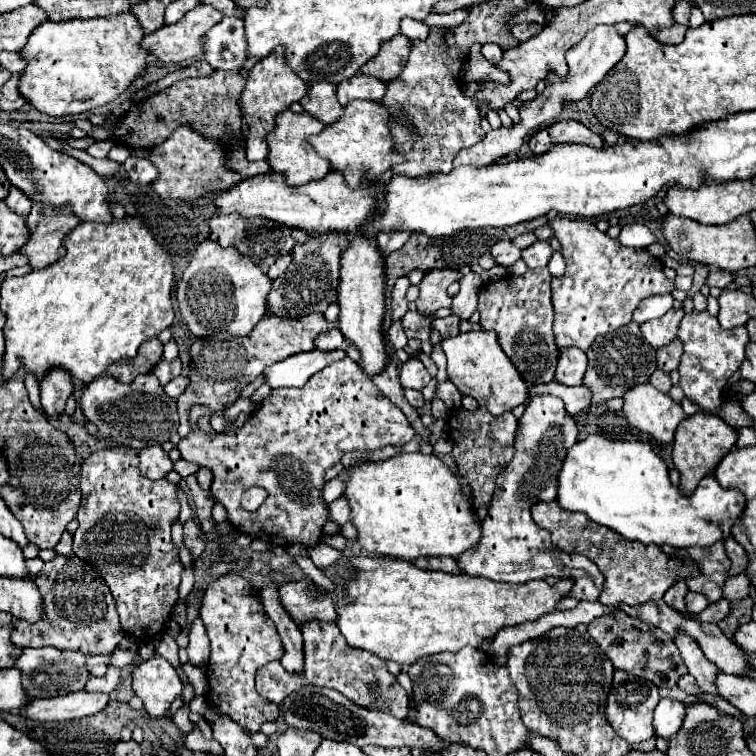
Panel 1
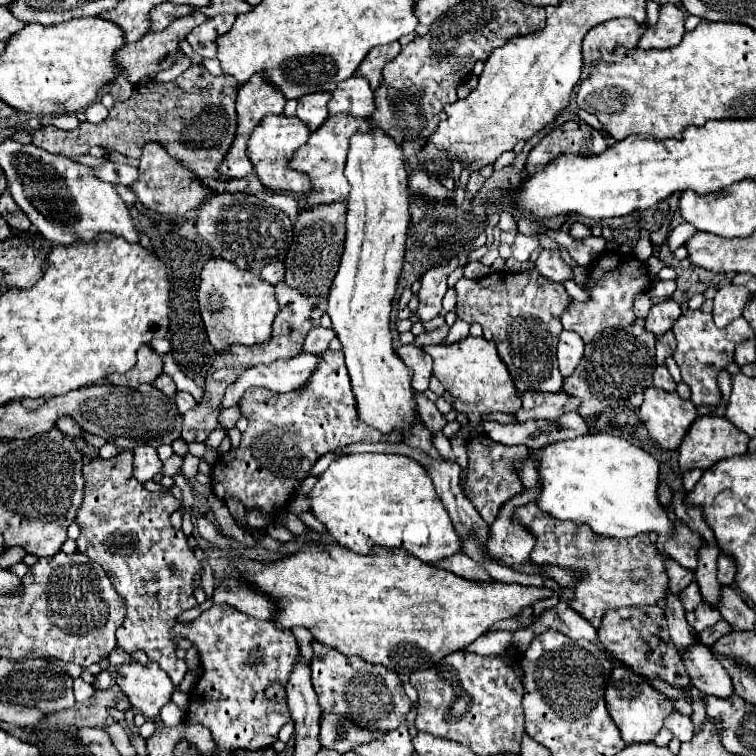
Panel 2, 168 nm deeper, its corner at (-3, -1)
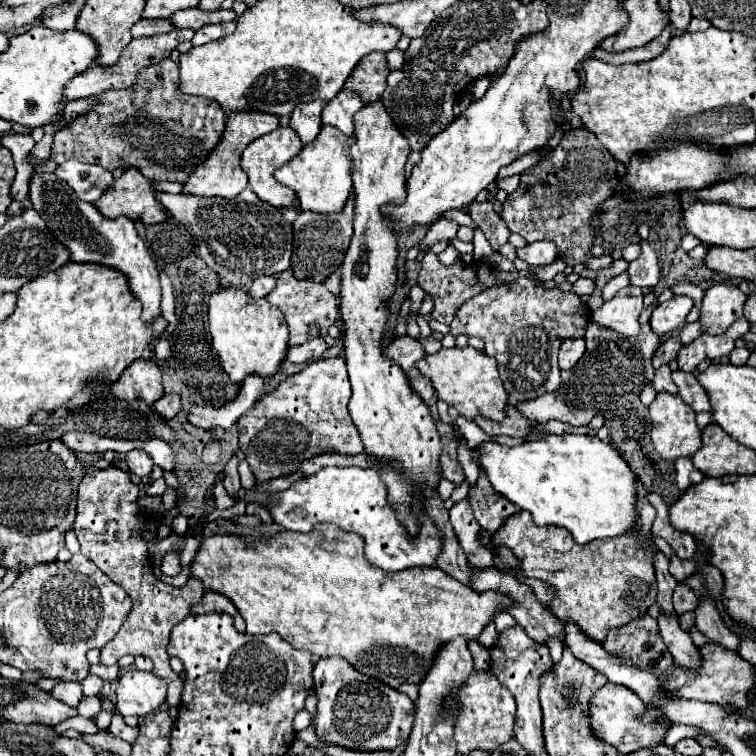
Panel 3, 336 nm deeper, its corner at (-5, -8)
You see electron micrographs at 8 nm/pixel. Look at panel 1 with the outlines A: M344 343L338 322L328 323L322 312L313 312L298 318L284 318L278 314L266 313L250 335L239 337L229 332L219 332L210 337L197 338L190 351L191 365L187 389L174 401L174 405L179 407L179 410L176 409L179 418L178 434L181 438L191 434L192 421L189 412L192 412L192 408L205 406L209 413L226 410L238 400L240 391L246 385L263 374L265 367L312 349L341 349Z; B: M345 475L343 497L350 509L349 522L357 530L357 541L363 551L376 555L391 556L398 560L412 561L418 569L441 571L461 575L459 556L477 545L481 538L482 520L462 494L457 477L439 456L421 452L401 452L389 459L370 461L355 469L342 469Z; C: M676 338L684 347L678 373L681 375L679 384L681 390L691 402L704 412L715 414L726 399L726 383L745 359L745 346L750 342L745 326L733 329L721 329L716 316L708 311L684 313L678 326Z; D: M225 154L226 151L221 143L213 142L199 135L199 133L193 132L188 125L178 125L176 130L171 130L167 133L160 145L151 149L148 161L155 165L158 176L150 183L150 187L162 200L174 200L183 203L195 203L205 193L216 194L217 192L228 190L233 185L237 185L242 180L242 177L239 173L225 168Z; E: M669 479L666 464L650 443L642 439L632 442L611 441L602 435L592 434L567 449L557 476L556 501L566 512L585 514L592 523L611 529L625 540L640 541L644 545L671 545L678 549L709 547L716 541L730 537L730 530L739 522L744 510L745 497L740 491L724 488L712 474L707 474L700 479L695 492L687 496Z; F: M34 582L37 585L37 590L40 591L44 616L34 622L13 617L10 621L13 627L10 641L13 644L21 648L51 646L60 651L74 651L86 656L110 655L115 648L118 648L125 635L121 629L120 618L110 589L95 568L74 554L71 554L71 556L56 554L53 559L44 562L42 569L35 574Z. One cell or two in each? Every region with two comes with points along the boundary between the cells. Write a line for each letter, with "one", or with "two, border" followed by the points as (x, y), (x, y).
A: two, border (337, 328), (331, 327), (321, 332), (313, 341), (314, 348)
B: two, border (457, 558), (452, 556), (421, 556), (413, 561)
C: one
D: one
E: one
F: one

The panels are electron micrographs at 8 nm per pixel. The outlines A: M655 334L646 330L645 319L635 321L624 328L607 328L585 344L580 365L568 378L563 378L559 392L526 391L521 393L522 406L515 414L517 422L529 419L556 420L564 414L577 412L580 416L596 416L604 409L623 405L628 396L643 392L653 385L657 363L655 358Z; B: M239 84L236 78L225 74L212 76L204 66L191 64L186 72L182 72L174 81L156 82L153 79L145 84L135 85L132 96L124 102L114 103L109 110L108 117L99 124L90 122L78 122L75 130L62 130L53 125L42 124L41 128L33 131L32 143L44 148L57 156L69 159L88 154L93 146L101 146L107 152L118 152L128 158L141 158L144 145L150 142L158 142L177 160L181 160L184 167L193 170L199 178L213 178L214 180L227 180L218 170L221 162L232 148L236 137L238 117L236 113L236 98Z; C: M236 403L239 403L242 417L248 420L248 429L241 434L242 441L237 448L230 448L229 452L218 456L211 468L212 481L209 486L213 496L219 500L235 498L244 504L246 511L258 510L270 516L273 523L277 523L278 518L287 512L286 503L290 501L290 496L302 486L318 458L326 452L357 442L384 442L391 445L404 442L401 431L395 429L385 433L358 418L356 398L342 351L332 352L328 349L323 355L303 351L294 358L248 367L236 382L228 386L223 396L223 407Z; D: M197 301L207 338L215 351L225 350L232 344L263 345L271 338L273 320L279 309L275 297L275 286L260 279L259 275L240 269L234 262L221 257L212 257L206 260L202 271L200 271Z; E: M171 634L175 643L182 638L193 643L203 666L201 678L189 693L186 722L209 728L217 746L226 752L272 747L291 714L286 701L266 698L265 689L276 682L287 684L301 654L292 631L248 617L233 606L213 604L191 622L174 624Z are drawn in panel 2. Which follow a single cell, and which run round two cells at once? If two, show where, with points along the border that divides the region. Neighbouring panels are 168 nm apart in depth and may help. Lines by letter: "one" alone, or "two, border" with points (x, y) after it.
A: two, border (560, 391), (570, 393), (579, 399), (580, 405), (577, 411)
B: one
C: two, border (322, 355), (315, 370), (298, 389), (280, 392), (253, 386), (241, 396), (239, 402)
D: one
E: one

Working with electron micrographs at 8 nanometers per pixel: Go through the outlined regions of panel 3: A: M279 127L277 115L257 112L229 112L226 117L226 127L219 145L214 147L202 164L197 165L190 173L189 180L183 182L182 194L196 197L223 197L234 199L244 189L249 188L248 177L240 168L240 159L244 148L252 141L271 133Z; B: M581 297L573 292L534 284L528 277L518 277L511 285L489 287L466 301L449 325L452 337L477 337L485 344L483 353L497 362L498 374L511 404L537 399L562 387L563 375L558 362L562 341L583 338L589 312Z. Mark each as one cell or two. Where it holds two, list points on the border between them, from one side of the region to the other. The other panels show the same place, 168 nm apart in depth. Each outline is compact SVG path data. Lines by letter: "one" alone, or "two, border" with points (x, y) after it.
A: one
B: one

